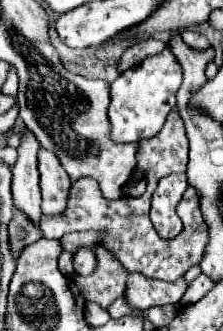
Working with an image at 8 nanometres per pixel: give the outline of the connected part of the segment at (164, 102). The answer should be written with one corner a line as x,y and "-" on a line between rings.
165,49
161,55
147,57
137,67
123,71
111,85
109,105
110,136
115,143
131,143
153,137
161,131
165,117
175,109
175,93
181,85
181,67
175,55

